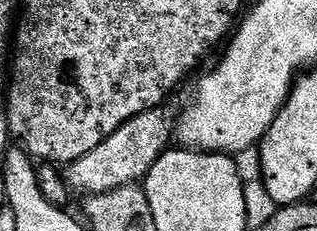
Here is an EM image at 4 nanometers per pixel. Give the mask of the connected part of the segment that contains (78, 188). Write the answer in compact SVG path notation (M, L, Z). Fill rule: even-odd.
M153 108L151 112L140 114L129 120L116 134L109 136L96 150L84 154L75 164L65 169L66 183L75 193L99 196L128 184L138 184L145 181L148 170L157 162L162 153L172 144L172 116L162 108Z

